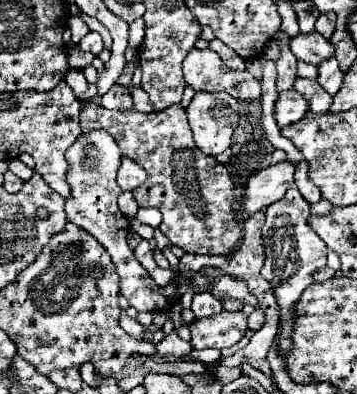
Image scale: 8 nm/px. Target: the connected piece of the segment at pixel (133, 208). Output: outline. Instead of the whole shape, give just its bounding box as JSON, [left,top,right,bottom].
[118,191,137,217]

